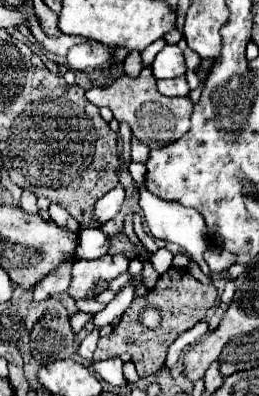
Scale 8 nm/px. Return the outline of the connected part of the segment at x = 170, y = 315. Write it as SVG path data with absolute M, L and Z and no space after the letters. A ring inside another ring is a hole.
M168 268L160 280L156 282L154 288L146 290L144 296L138 296L138 300L134 300L130 304L130 308L122 314L120 324L114 326L112 334L108 338L100 338L98 340L98 348L94 352L94 360L104 360L104 352L110 356L116 354L130 354L132 362L140 374L140 378L148 378L154 372L158 372L164 362L166 362L166 352L170 348L170 344L186 330L190 330L192 326L196 326L210 308L214 308L218 298L218 290L214 284L202 284L198 282L188 270L180 270L180 268ZM144 304L156 304L162 310L162 322L156 330L148 330L138 322L138 312ZM126 340L132 340L132 344L126 344Z

